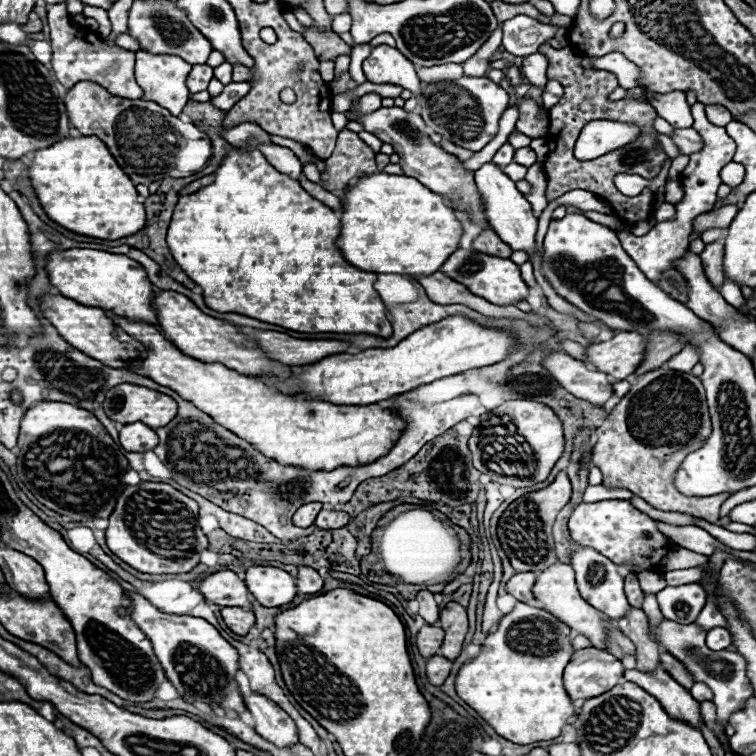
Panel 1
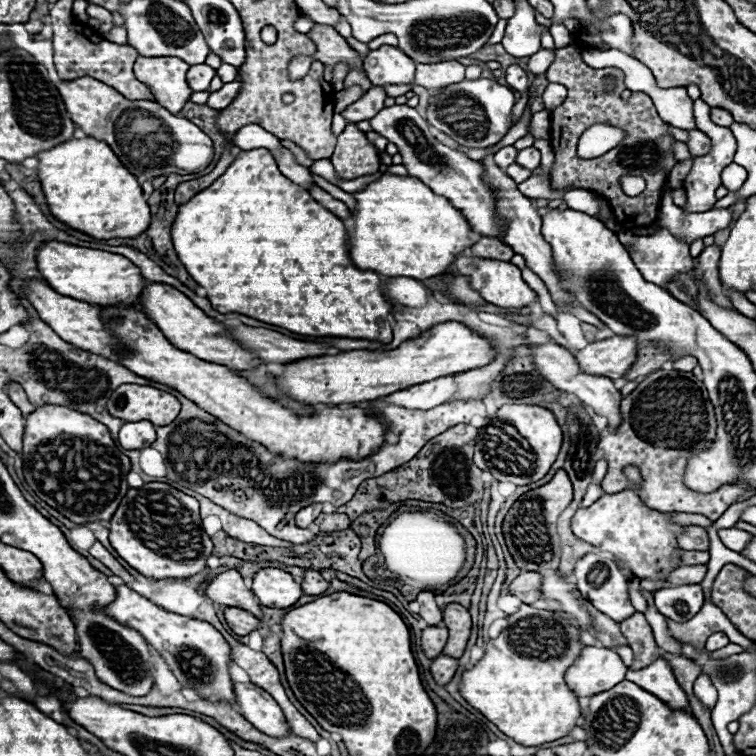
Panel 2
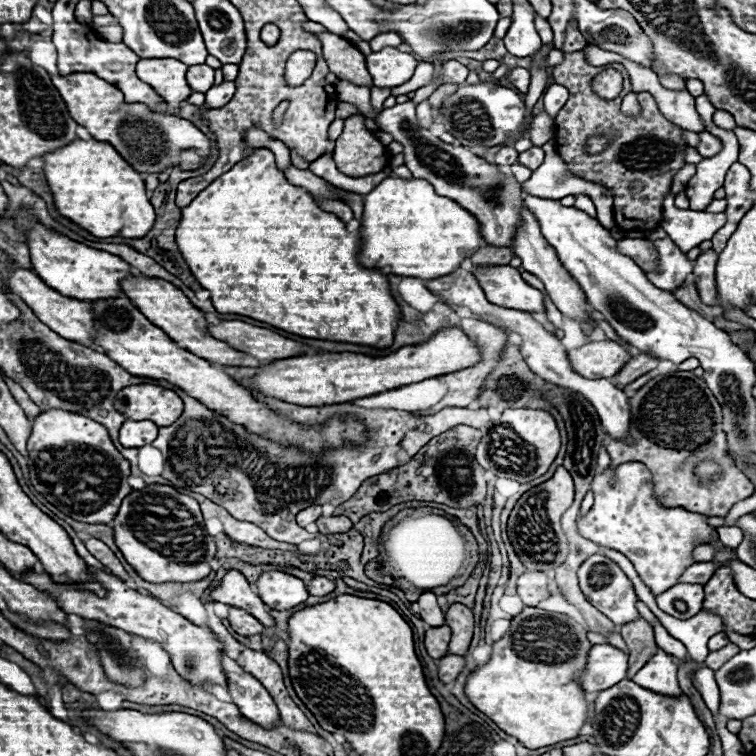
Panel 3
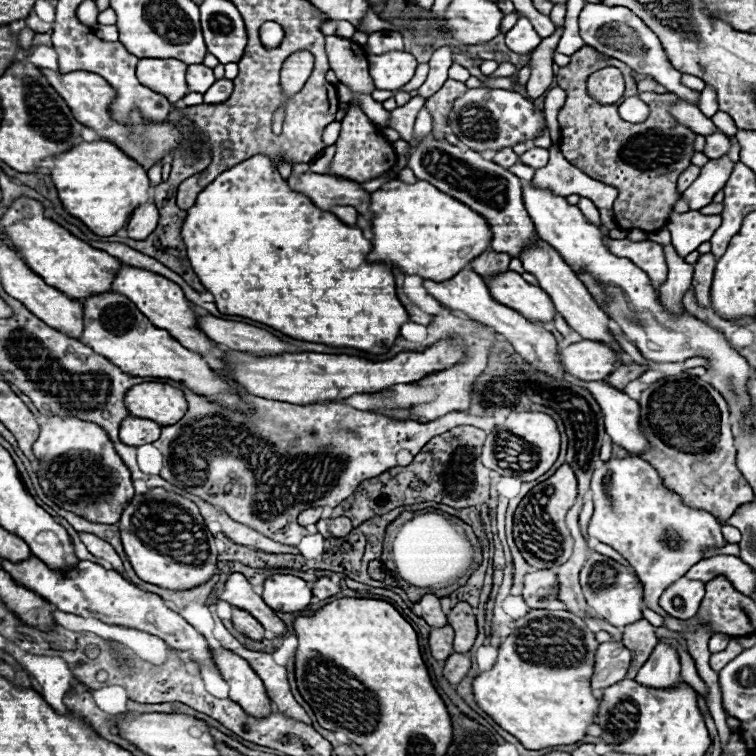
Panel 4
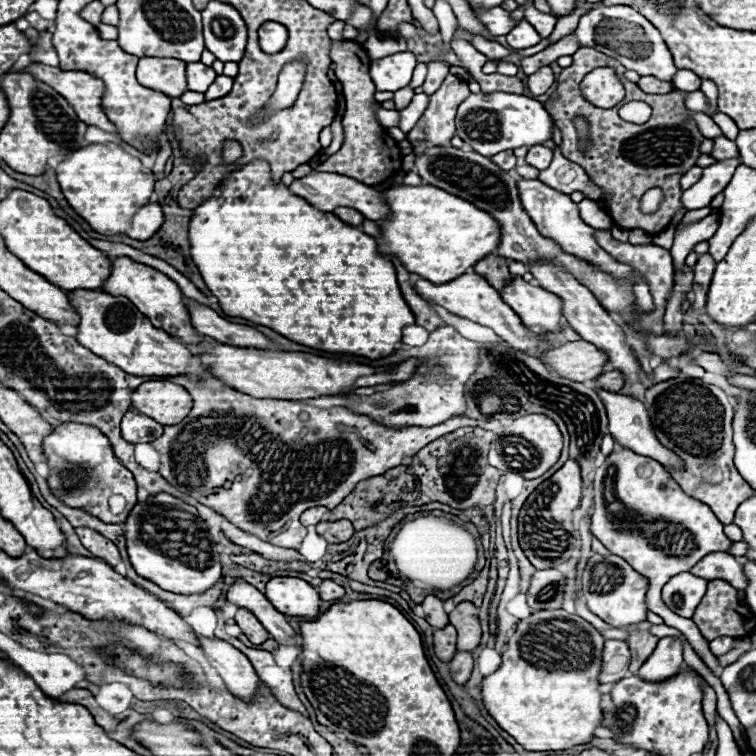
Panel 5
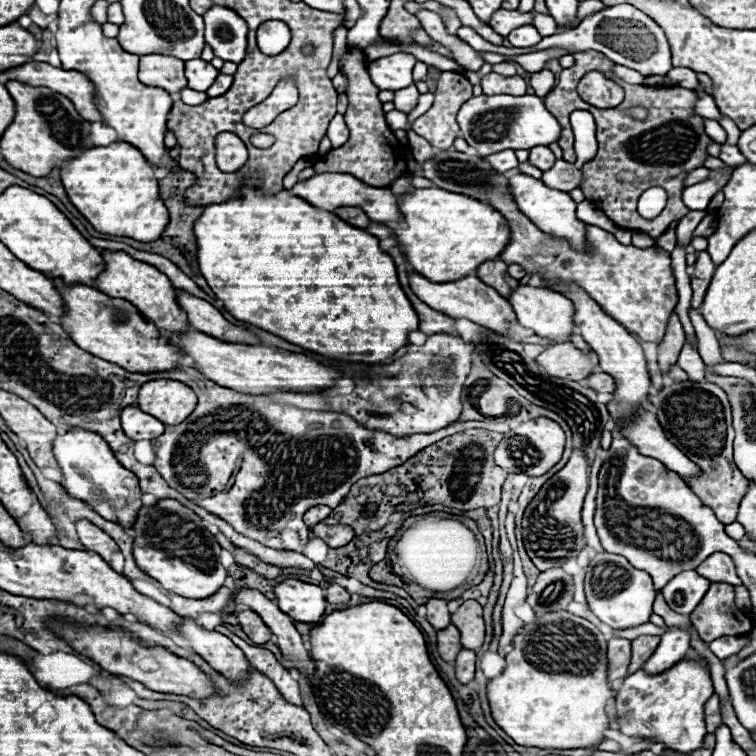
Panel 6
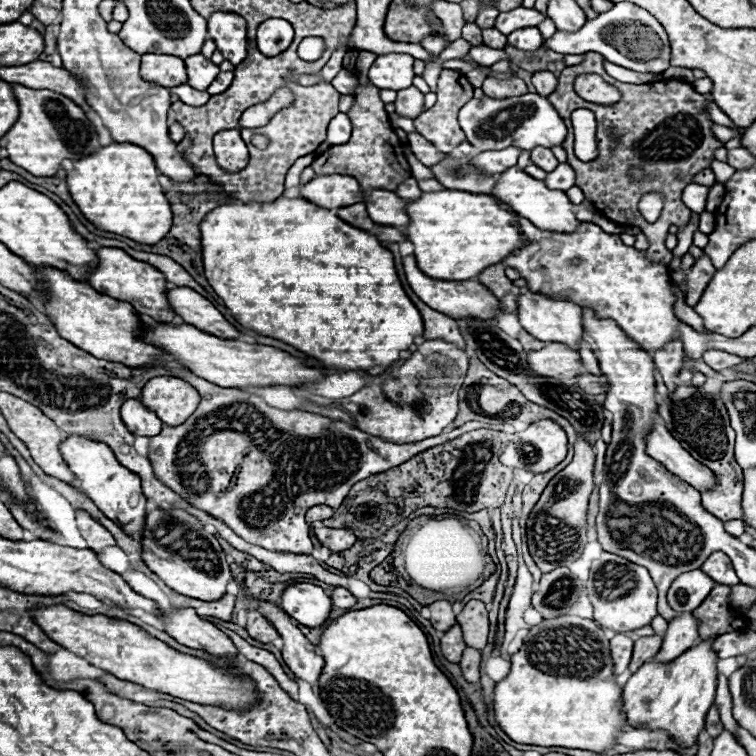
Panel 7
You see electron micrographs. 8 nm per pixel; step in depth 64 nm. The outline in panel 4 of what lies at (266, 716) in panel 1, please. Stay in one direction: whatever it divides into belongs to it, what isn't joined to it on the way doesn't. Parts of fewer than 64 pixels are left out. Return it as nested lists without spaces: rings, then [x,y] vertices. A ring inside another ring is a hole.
[[[220,648],[214,650],[214,662],[230,684],[230,700],[242,704],[246,712],[252,716],[268,716],[272,710],[272,702],[264,690],[262,680],[254,674],[254,670],[240,656]]]

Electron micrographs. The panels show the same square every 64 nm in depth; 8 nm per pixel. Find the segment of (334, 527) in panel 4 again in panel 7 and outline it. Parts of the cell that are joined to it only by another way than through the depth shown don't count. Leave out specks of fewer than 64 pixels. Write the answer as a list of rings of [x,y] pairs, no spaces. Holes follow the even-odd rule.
[[[322,526],[322,528],[314,528],[314,534],[332,552],[342,552],[356,542],[354,532],[350,532],[346,528],[324,528]]]

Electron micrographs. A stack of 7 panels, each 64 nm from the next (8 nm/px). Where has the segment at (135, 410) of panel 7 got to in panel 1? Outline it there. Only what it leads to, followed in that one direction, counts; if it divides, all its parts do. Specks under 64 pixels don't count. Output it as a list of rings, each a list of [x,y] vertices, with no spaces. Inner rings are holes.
[[[142,422],[124,424],[120,430],[120,444],[126,452],[148,452],[158,446],[158,436]]]

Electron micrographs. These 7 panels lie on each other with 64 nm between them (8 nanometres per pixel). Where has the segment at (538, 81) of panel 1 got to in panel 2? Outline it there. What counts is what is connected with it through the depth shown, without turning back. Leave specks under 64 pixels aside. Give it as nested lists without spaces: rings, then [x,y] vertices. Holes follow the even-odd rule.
[[[540,50],[540,52],[536,52],[530,60],[528,60],[528,74],[532,76],[532,78],[538,78],[538,76],[542,76],[546,70],[548,70],[548,66],[552,64],[552,60],[554,60],[554,56],[552,56],[552,52],[550,50]]]

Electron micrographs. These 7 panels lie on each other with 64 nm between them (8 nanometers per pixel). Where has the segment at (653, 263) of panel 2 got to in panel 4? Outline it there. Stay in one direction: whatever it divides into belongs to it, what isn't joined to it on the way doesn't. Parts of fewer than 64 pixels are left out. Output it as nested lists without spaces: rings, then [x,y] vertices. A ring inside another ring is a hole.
[[[668,244],[668,246],[662,246],[664,248],[664,256],[666,256],[666,264],[668,264],[668,276],[666,280],[660,284],[660,298],[662,298],[662,304],[674,312],[674,314],[680,314],[684,310],[682,306],[682,296],[684,292],[690,288],[690,282],[692,282],[692,266],[684,262],[682,256],[678,256],[674,252],[674,246]]]

